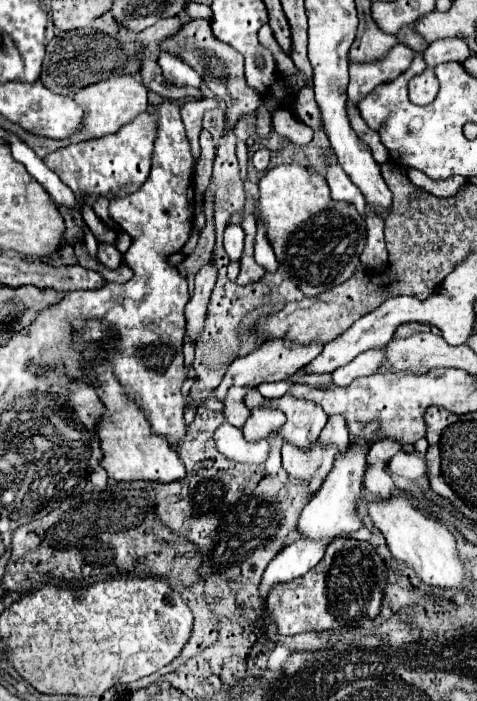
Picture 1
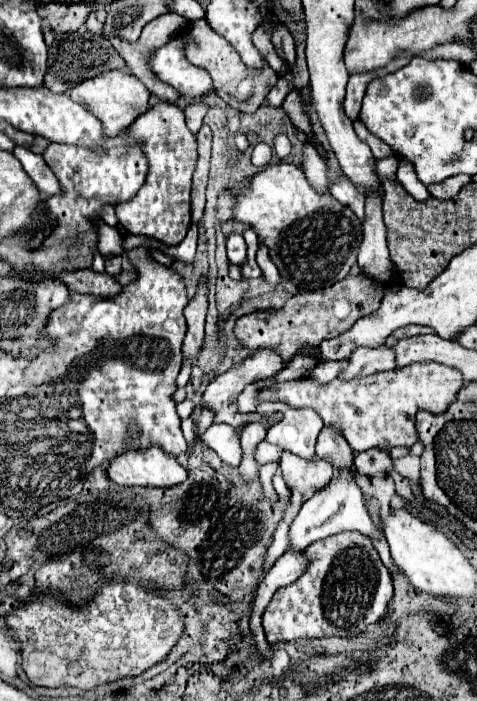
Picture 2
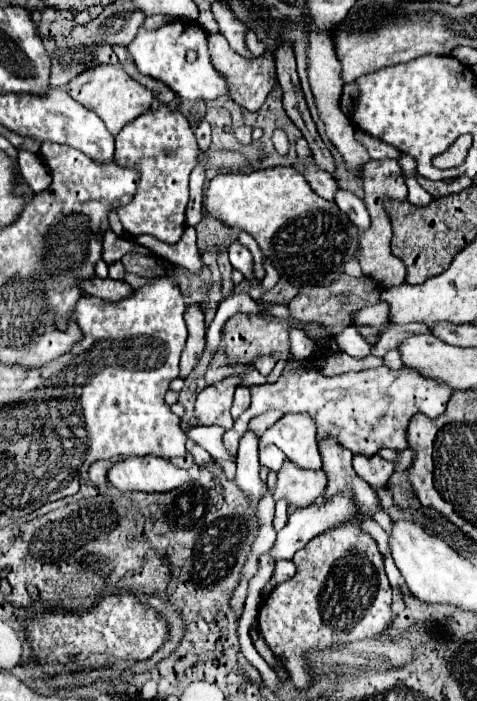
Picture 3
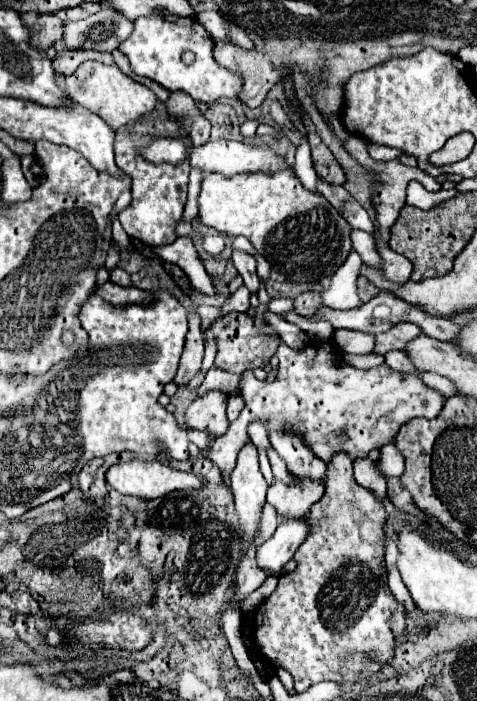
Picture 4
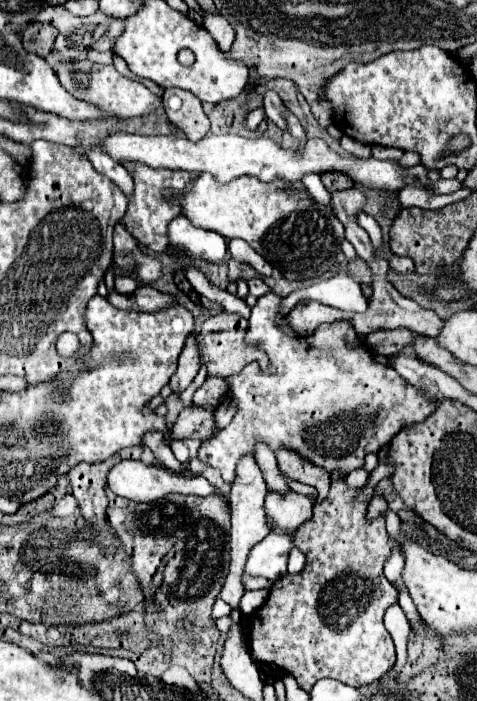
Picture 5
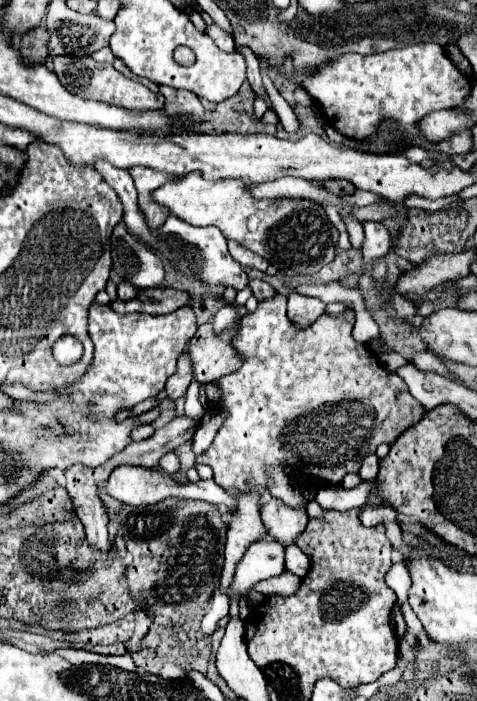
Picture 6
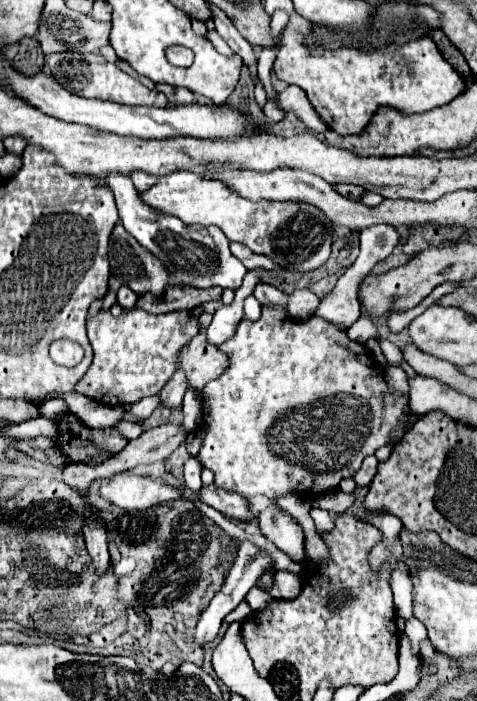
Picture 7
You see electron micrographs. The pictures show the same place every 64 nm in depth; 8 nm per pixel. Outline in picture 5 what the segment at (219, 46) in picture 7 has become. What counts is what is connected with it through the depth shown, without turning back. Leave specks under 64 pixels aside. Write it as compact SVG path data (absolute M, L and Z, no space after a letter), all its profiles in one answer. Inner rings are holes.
M208 14L204 18L204 28L210 32L210 36L216 40L216 44L222 50L230 50L232 42L234 42L234 30L228 24L228 20L224 16L212 16Z

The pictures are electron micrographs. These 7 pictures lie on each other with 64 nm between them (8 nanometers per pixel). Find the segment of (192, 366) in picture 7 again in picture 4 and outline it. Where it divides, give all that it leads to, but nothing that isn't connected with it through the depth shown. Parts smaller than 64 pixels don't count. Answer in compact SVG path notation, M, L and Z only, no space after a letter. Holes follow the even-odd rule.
M230 312L226 316L220 316L210 324L208 330L216 338L216 358L214 358L216 368L230 372L230 374L242 374L248 368L264 368L270 362L278 346L278 340L274 338L276 330L256 332L252 324L254 324L252 316L246 316L240 312Z

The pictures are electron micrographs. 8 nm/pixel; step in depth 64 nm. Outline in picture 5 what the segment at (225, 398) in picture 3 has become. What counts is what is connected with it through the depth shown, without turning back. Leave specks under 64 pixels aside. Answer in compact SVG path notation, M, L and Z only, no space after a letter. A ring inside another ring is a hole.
M202 406L196 408L184 408L176 420L176 424L172 426L170 434L164 436L164 444L170 446L170 442L174 440L186 440L186 438L196 438L202 440L206 438L214 428L214 420L212 420L212 410L206 410Z

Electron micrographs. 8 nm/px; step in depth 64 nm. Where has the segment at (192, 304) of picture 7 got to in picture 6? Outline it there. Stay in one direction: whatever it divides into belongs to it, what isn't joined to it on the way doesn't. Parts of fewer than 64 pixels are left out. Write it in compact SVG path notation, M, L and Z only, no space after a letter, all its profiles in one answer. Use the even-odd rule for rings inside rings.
M154 288L154 290L140 290L138 296L130 302L114 300L112 308L120 314L124 312L146 312L146 314L170 314L182 306L188 306L192 296L184 290L174 288Z

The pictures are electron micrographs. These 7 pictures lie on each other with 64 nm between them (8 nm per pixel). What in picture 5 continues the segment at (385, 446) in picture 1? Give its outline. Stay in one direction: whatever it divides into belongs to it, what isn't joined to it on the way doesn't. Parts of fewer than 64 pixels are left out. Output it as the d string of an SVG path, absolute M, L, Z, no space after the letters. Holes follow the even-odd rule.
M358 468L356 472L350 472L350 474L345 477L345 480L350 487L363 487L364 484L366 484L366 480L368 480L368 472L366 472L364 468ZM374 496L372 502L369 503L367 519L374 520L374 518L378 518L378 516L382 516L382 514L388 514L388 510L390 510L390 508L386 500L380 498L380 496Z

